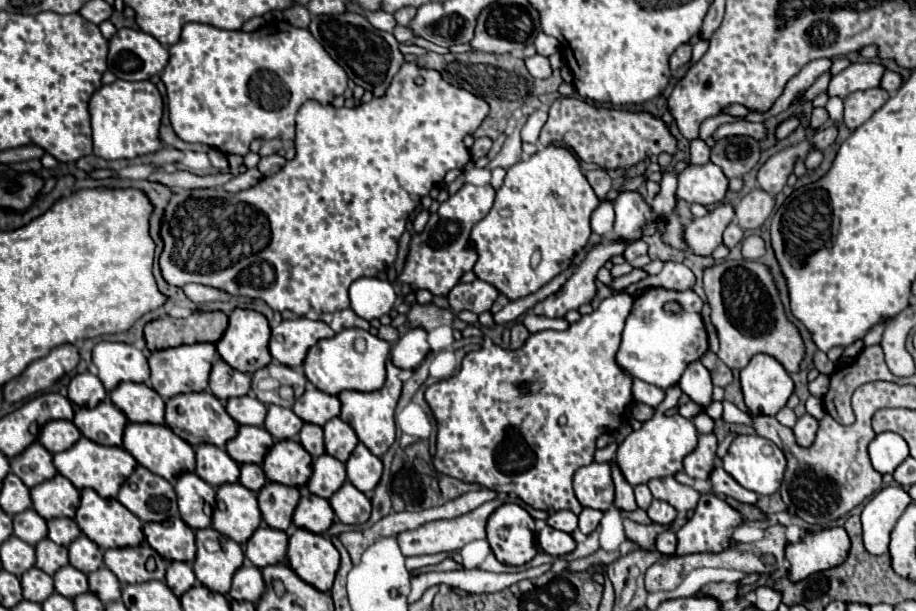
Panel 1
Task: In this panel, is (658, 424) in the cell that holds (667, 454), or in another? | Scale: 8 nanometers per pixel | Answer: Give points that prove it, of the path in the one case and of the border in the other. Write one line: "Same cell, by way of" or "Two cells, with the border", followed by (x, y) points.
Same cell, by way of (660, 440)

